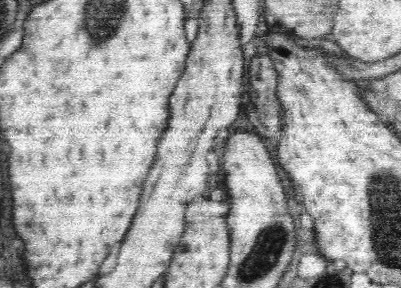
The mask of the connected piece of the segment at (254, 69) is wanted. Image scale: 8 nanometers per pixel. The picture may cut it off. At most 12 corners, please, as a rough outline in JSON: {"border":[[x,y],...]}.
{"border":[[266,54],[249,64],[246,112],[256,134],[270,140],[277,156],[281,108],[277,72]]}

